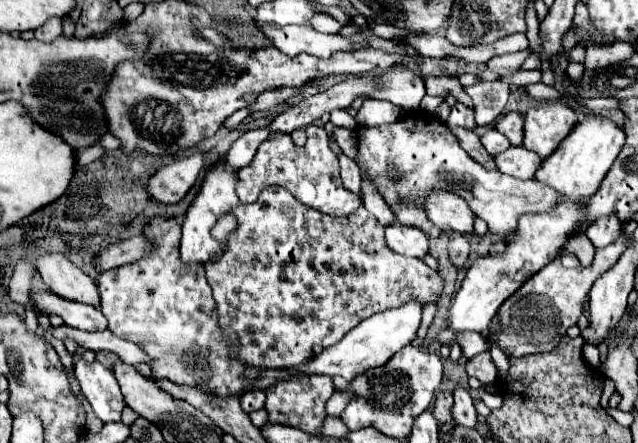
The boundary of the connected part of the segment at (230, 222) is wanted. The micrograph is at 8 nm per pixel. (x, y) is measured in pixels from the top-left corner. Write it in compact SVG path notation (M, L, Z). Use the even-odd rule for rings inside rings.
M224 214L224 216L220 216L218 218L218 222L216 222L216 226L212 228L212 236L216 238L216 240L222 240L228 232L232 232L236 228L236 218L234 218L234 214Z

